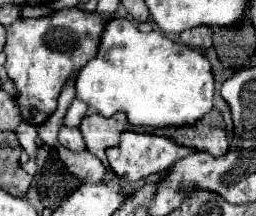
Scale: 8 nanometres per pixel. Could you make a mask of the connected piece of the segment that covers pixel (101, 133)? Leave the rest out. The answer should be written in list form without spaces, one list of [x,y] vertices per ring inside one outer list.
[[[99,113],[86,116],[79,130],[85,140],[87,151],[93,155],[105,155],[107,147],[118,145],[121,131],[149,131],[147,128],[131,125],[124,113],[116,113],[110,117]]]

